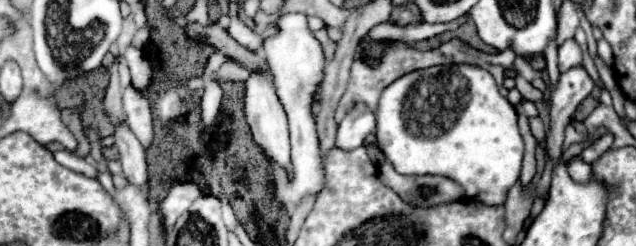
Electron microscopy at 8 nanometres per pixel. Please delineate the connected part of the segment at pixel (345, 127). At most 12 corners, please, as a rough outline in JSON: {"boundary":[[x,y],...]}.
{"boundary":[[354,103],[338,125],[336,145],[354,149],[364,145],[376,127],[374,113]]}

